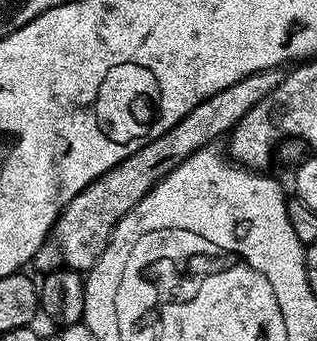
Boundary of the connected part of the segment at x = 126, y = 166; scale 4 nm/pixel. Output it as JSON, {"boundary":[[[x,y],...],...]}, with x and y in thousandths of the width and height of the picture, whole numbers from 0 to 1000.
{"boundary":[[[877,196],[826,202],[814,214],[789,214],[789,226],[763,226],[763,238],[738,238],[738,249],[700,261],[700,273],[675,273],[637,296],[637,308],[615,314],[574,355],[562,355],[511,402],[448,425],[435,449],[410,449],[372,484],[360,484],[322,519],[300,525],[221,601],[208,601],[164,663],[164,680],[120,730],[107,762],[107,783],[126,801],[186,795],[192,786],[221,795],[278,798],[287,783],[322,754],[372,648],[410,625],[410,613],[432,607],[495,537],[508,537],[574,472],[587,472],[640,431],[678,422],[681,405],[716,399],[839,284],[864,273],[893,238],[899,211]]]}

